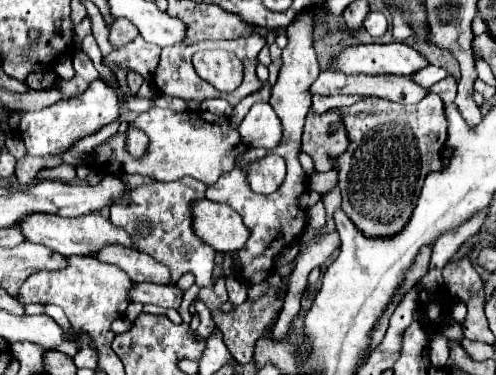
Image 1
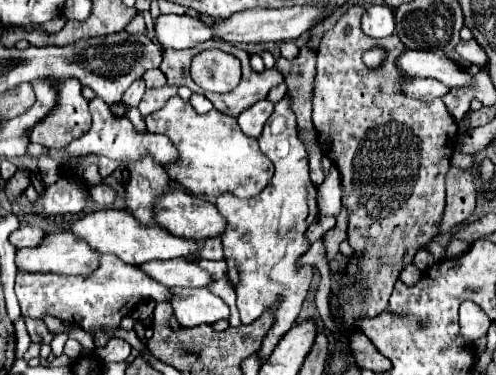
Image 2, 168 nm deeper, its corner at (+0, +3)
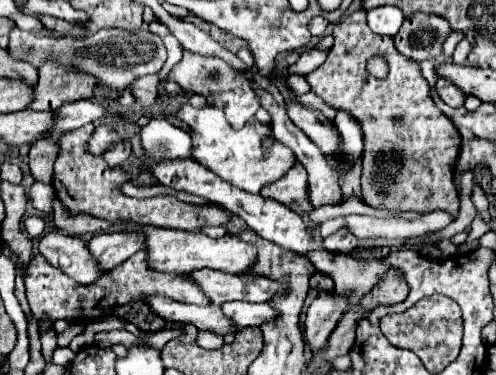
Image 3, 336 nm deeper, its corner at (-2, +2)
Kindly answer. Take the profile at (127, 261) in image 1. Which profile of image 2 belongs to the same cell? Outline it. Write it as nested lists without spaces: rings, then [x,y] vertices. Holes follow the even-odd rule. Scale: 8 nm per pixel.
[[[186,259],[146,261],[144,265],[140,265],[140,269],[166,287],[208,287],[208,283],[212,281],[206,271]]]

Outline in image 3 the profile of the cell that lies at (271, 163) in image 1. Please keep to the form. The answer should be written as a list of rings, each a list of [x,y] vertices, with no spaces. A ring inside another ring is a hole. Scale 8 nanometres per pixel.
[[[190,104],[182,106],[176,118],[184,120],[190,126],[194,160],[200,162],[202,166],[208,166],[214,174],[218,174],[226,182],[232,182],[232,186],[246,190],[250,194],[260,194],[260,190],[266,184],[280,180],[296,164],[294,152],[276,140],[272,142],[270,148],[262,148],[262,140],[272,136],[272,128],[270,124],[260,124],[256,118],[250,118],[242,130],[234,130],[220,108],[216,106],[194,108]]]

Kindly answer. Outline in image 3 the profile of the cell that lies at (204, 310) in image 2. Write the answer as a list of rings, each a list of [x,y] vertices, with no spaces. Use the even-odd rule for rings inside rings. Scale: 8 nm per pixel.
[[[226,302],[222,306],[224,314],[236,318],[242,328],[246,326],[262,326],[266,322],[274,322],[278,318],[278,312],[270,304],[248,304],[248,302]]]

